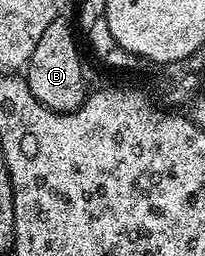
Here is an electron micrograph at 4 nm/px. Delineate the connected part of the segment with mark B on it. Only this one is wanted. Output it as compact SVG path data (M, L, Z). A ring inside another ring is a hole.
M68 16L55 18L47 31L43 31L29 64L23 70L27 87L31 87L31 95L39 99L56 113L74 113L82 105L87 96L85 89L85 69L81 66L81 49L77 46L77 37L69 26Z

